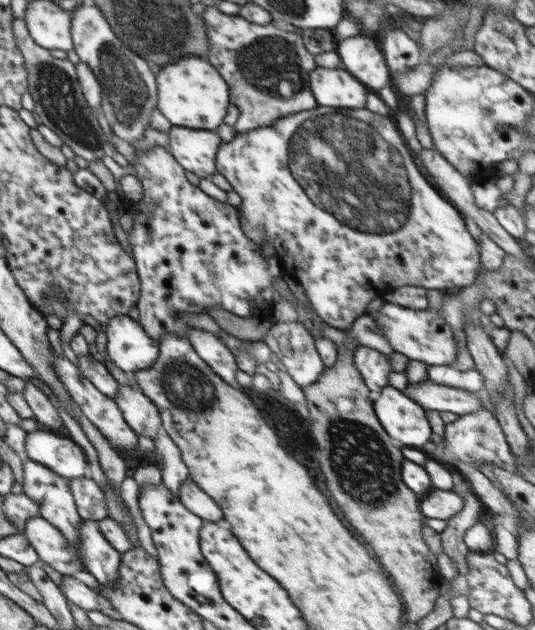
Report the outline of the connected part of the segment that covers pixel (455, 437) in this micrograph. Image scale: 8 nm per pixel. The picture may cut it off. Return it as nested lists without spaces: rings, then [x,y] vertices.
[[[483,409],[457,418],[456,422],[446,424],[444,433],[443,439],[435,436],[430,442],[425,444],[425,452],[441,464],[453,464],[453,460],[459,458],[459,460],[471,463],[476,467],[479,463],[488,462],[518,474],[516,459],[510,451],[505,433],[501,430],[496,417],[489,410]]]

